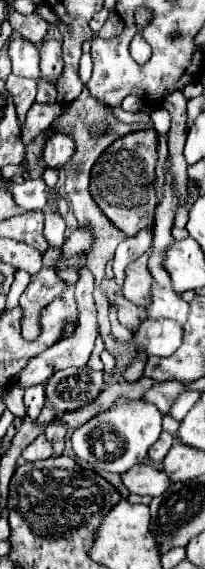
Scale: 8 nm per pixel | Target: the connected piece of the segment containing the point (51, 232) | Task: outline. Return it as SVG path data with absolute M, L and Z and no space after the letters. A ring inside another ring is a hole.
M46 205L42 211L44 211L44 215L46 215L44 239L46 239L46 243L48 243L50 249L60 249L62 243L64 243L66 223L64 223L64 219L62 219L50 205Z

